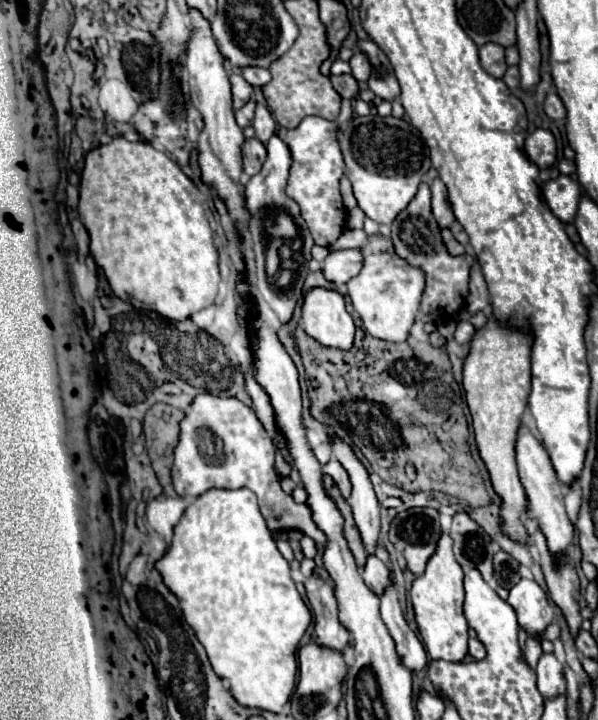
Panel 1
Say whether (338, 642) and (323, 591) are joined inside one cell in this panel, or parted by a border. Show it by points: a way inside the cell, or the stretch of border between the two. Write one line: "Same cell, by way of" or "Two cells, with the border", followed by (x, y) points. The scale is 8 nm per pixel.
Same cell, by way of (330, 623)

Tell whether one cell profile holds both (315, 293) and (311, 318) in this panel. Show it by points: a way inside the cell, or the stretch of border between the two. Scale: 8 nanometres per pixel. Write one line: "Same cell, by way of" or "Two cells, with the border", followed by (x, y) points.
Same cell, by way of (310, 306)

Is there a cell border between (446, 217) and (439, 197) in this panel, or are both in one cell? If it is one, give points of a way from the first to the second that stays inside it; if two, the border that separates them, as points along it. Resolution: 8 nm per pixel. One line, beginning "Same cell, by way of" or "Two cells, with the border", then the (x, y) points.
Same cell, by way of (441, 207)

